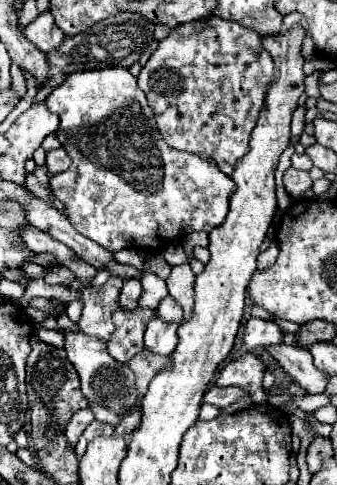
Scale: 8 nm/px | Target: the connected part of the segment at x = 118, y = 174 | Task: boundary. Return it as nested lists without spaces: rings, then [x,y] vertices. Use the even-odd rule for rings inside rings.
[[[115,66],[69,74],[65,82],[49,94],[45,106],[59,116],[61,124],[55,134],[73,160],[65,172],[49,180],[49,186],[55,198],[65,204],[67,218],[79,234],[95,240],[109,252],[117,252],[133,240],[171,238],[173,242],[195,230],[211,232],[211,228],[217,228],[225,220],[229,196],[231,190],[235,190],[233,180],[219,172],[215,160],[175,150],[163,142],[147,98],[127,68]]]

